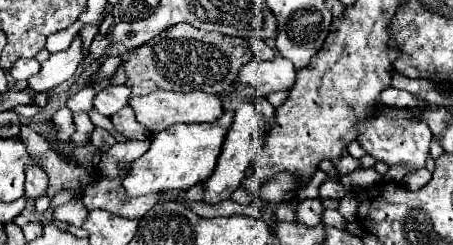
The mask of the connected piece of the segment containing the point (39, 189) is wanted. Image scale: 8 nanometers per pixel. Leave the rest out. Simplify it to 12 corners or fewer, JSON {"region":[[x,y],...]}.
{"region":[[27,166],[25,194],[43,196],[47,174],[39,166]]}

